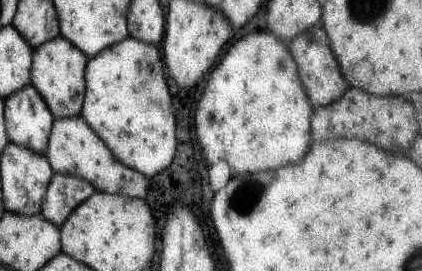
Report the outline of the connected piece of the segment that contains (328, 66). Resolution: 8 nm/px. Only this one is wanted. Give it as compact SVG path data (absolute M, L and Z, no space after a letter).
M321 18L307 32L301 32L301 34L294 36L293 40L288 42L288 47L293 58L295 58L299 78L313 108L327 106L331 102L339 100L339 97L343 96L343 92L350 87L347 80L343 78L343 74L341 74L341 68L339 68L339 62L337 62L335 54L331 52L327 32L323 30L323 20Z

